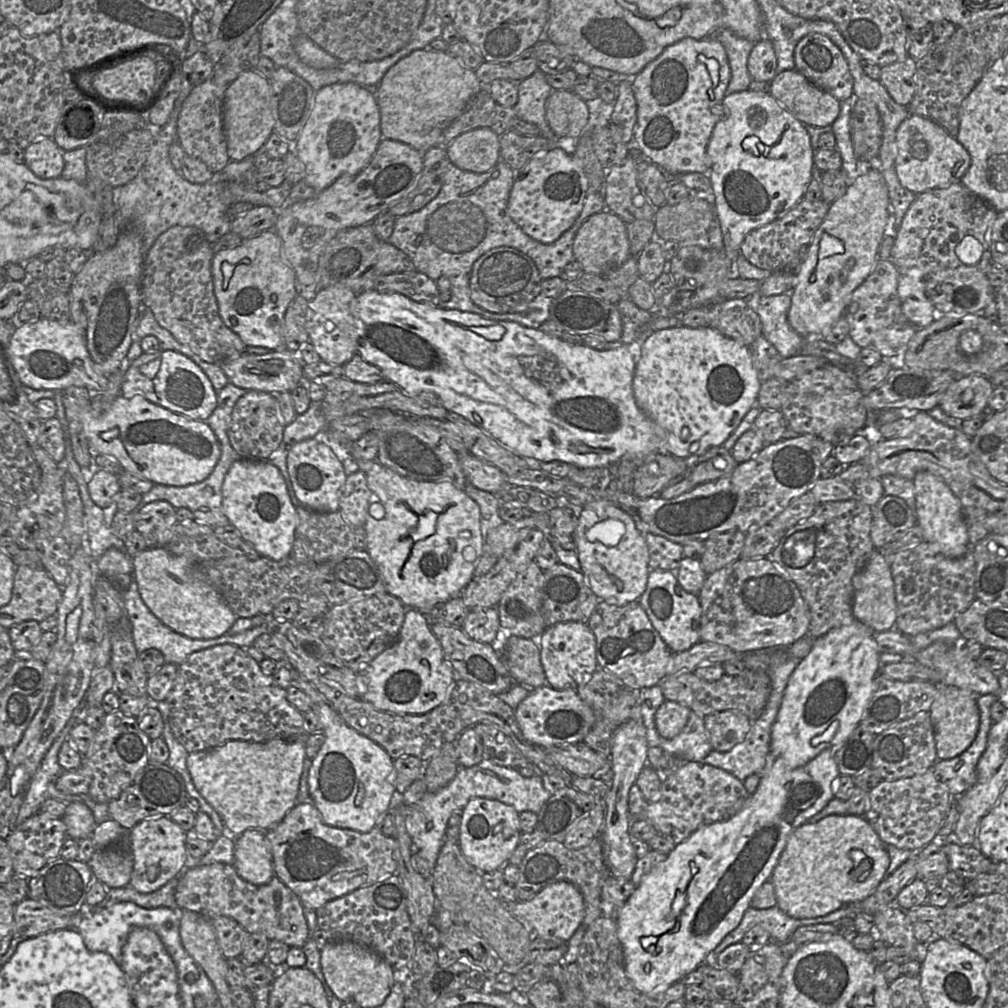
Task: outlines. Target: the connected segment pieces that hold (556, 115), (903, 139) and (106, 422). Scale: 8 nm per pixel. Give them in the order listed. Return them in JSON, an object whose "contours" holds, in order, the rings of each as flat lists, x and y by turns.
{"contours":[[[555,89,546,102,546,120,558,137,579,137,590,113,586,101,571,90]],[[910,114,898,127,895,138,895,169,901,185,915,194,945,188,959,182,971,164,968,151,935,121]],[[139,393,129,399,122,395,117,396,104,412,85,409,81,413,81,424,94,458,99,454,113,456,124,470,155,485,187,486,199,483,212,473,221,455,220,443,206,421,192,420,170,411,150,402]]]}

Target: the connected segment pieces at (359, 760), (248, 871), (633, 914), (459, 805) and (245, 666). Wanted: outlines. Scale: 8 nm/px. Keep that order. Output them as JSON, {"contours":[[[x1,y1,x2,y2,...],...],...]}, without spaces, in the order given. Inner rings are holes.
{"contours":[[[300,677,296,678,296,688,310,697,312,710,318,716,322,725,322,733,325,735,325,741,313,758,309,770,310,799,327,825,362,833,371,831,379,817,388,811,391,798,396,790,393,759,380,745,351,728,311,682]],[[248,829,235,838,234,868,245,881,264,885,275,876,271,843,264,831]],[[826,749,796,769,790,769,783,758,772,758,770,770,759,775,757,790,749,795,745,806,736,815,701,827,643,877,616,920,626,976,638,992,647,994,656,988,668,987,698,966,712,962,713,950,740,924,758,888,771,880,789,836,834,798,834,782,840,776,835,752,836,749]],[[483,759,472,767,460,767,455,778,445,787,435,793,426,793,417,803,406,806,405,823,407,832,415,846,415,852,424,858,432,869,439,852,446,842,446,827,448,820,457,809,464,809,472,798,488,798,511,805,518,813,530,811,538,813,551,794,544,788,541,775,533,777,521,776,517,769,493,764]],[[221,644,210,648,206,648,192,653,178,669,175,684,165,699,169,705,169,725,173,735,177,741,185,748,188,753,208,750,219,746,230,740,244,740,250,742,266,742,275,738,284,739,291,742,306,743,311,735,305,729,303,713,294,708,287,700,286,690,277,686,272,676,266,675,260,668,260,665,251,656,249,656,244,648,234,644]]]}

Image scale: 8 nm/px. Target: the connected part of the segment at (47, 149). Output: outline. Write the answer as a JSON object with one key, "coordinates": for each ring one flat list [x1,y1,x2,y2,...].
{"coordinates":[[41,137,25,149,25,164,39,178,58,178,65,166,64,152,53,138]]}

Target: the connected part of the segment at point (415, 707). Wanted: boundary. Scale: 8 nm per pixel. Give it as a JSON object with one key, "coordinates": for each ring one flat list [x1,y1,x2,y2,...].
{"coordinates":[[406,609,397,639,358,673,357,687,360,698,378,710,396,715,423,715,445,701,455,683,452,670,431,631,429,619,421,611]]}

